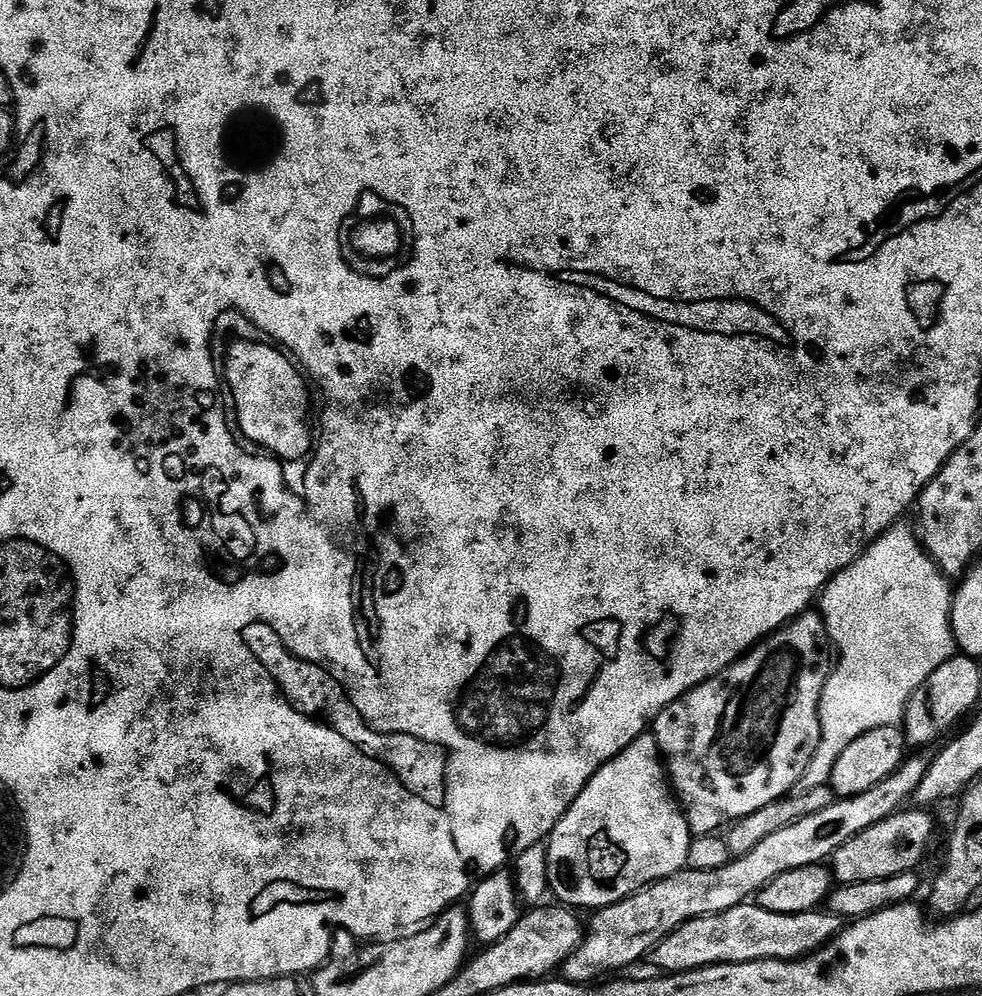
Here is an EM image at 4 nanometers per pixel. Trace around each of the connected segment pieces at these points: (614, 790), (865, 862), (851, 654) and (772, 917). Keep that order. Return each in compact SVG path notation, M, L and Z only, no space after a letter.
M639 736L626 746L626 750L596 771L548 837L548 886L551 895L561 905L573 910L595 910L622 902L647 884L685 867L693 839L688 820L674 795L655 736Z
M901 810L882 822L870 826L870 830L862 830L850 842L846 842L830 858L832 875L837 885L853 884L854 882L874 882L882 878L894 878L903 872L919 869L928 847L932 844L932 835L936 832L936 824L932 821L931 811Z
M897 522L891 528L886 529L854 563L843 568L838 575L833 576L818 597L818 611L824 617L829 639L838 655L835 657L834 667L829 671L828 681L820 699L820 741L810 766L804 771L800 779L799 787L803 790L814 790L814 786L822 786L831 781L834 762L838 762L842 750L846 750L846 746L850 746L850 742L854 742L854 738L862 738L862 734L866 734L870 730L878 730L882 726L899 725L903 721L912 695L924 685L926 678L930 678L930 674L934 674L934 670L938 670L938 666L942 666L942 662L946 662L951 656L957 655L956 636L952 632L953 585L948 585L951 584L949 577L945 576L939 566L928 556L924 545L920 542L917 529L913 525L911 528L910 525L904 523L908 522Z
M759 903L739 904L722 914L694 918L674 934L662 938L650 953L650 961L660 974L689 972L715 964L741 964L759 960L800 960L817 952L842 931L841 917L827 910L802 914L774 914Z

